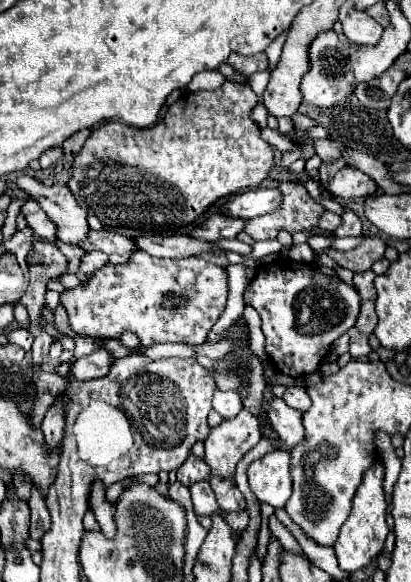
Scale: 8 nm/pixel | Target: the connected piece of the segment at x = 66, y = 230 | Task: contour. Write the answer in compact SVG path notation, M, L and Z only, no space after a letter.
M20 174L16 184L28 196L32 196L42 208L46 208L46 214L58 226L58 240L62 240L64 244L80 244L82 240L86 240L90 232L90 226L86 220L88 214L78 206L68 186L62 186L62 184L44 186L42 182L26 174Z

